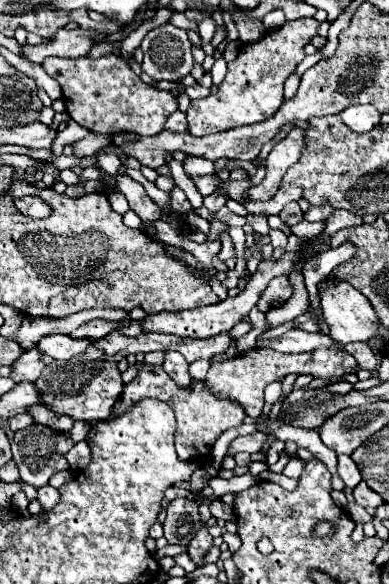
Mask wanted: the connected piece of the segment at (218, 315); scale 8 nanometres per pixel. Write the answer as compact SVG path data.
M283 253L277 261L275 259L263 259L257 267L257 271L251 275L251 279L247 281L245 289L237 295L237 297L227 297L225 301L219 301L215 305L205 305L205 307L197 307L197 309L189 309L189 311L179 311L179 313L157 313L157 315L147 315L145 323L143 323L143 331L155 331L155 333L173 333L179 337L193 337L193 339L207 339L207 337L215 337L219 333L229 331L233 325L237 325L239 321L243 321L249 311L257 305L261 293L267 289L269 281L279 277L279 275L289 275L295 271L301 271L305 259L299 253Z

